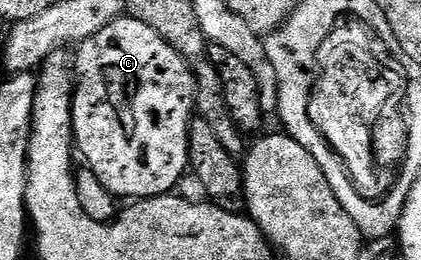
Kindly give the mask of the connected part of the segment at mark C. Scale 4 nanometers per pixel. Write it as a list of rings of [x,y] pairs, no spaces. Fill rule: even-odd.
[[[124,16],[118,18],[101,30],[97,36],[83,42],[79,47],[79,58],[74,59],[73,66],[77,71],[78,82],[73,90],[71,99],[71,128],[73,131],[73,142],[83,153],[85,166],[96,174],[98,180],[113,194],[116,199],[131,198],[127,200],[142,200],[144,198],[156,198],[162,194],[172,193],[176,189],[175,185],[183,178],[183,173],[188,173],[190,160],[190,130],[191,121],[196,117],[195,108],[195,77],[189,68],[189,64],[183,59],[182,55],[170,46],[161,35],[149,28],[149,24],[145,24],[141,20]]]

